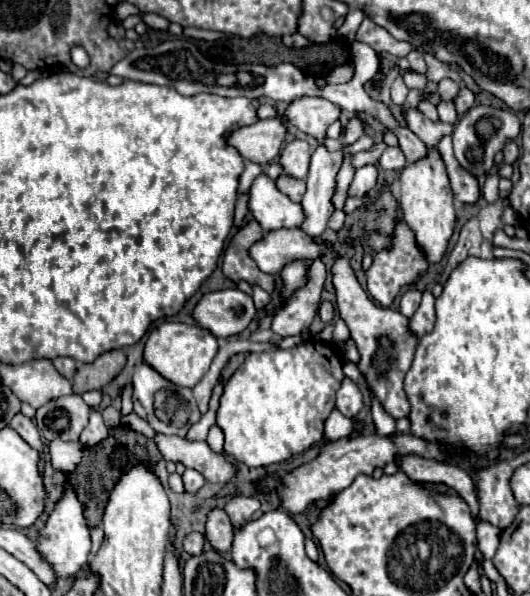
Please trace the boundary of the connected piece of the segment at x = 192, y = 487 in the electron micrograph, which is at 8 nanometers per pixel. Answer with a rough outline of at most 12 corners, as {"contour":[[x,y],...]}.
{"contour":[[185,470],[185,492],[195,492],[205,484],[197,470]]}

